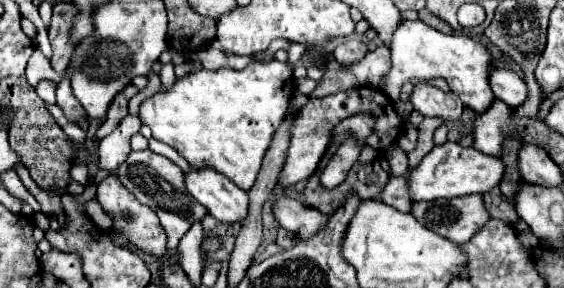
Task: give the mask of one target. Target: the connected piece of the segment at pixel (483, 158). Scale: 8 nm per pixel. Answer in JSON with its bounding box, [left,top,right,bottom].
[406,142,504,200]

